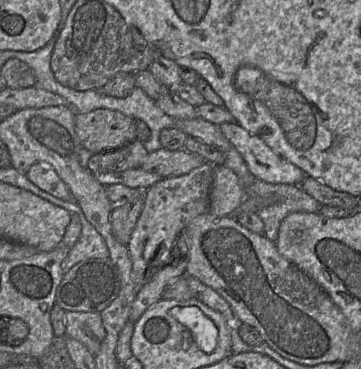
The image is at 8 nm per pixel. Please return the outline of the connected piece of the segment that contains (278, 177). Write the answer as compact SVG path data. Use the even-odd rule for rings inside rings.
M223 123L219 128L257 179L300 185L307 177L302 169L275 153L260 137L252 135L238 123Z

